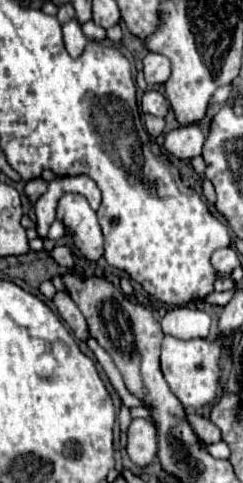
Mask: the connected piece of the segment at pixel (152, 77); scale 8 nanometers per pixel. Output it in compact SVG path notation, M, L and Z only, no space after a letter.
M151 51L143 59L143 73L145 73L145 81L149 85L165 83L169 79L169 75L171 75L171 61L165 55Z

